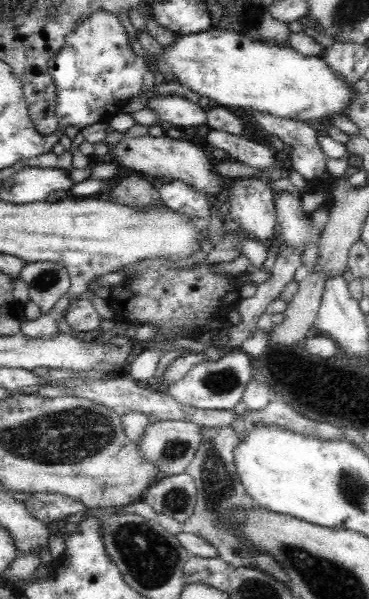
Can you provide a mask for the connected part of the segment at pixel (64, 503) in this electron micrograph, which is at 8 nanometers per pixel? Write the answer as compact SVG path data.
M34 493L24 503L30 515L46 525L87 510L84 504L78 500L56 493Z

